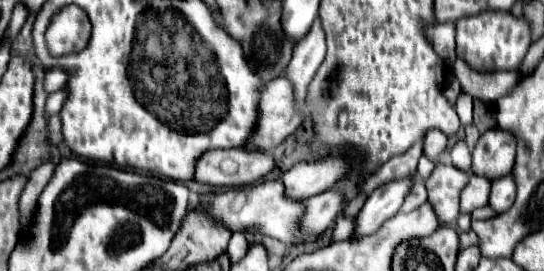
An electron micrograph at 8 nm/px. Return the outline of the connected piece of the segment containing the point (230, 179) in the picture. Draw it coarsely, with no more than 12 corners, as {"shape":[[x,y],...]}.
{"shape":[[214,149],[194,177],[242,187],[266,177],[274,155],[264,149]]}

